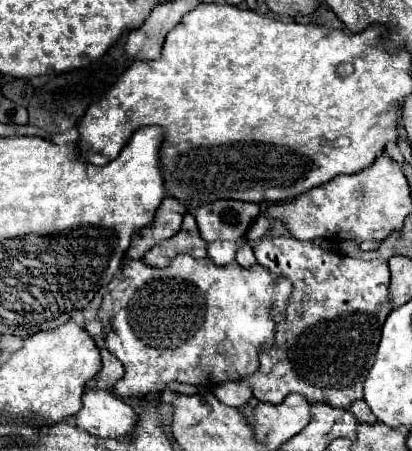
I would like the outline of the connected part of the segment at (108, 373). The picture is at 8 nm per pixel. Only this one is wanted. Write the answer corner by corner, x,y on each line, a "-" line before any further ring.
95,338
95,344
97,344
99,352
101,352
101,362
103,362
103,366
101,366
99,374
97,374
91,382
87,382
87,388
111,390
113,384
123,376
123,366
121,366
121,362
119,362
115,356
109,354
109,350
105,348
105,344
103,344
101,338

